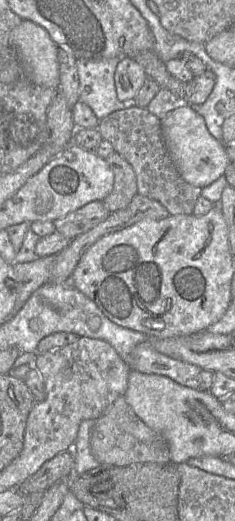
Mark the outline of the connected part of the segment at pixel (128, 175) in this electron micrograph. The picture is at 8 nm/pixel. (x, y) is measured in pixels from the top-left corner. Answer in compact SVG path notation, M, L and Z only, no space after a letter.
M117 152L106 158L114 173L111 193L102 201L111 213L126 208L138 193L137 179L132 166Z

